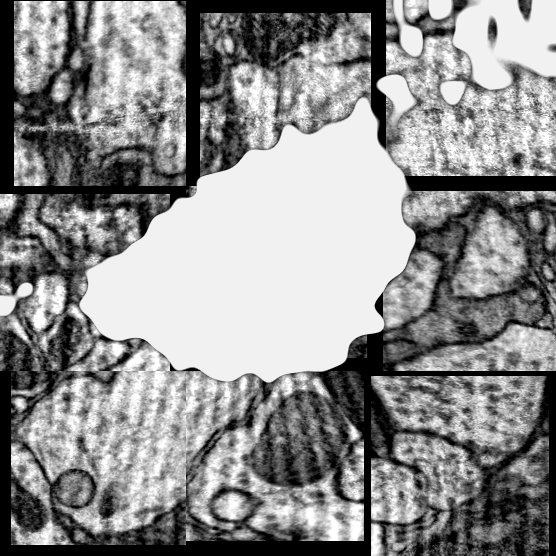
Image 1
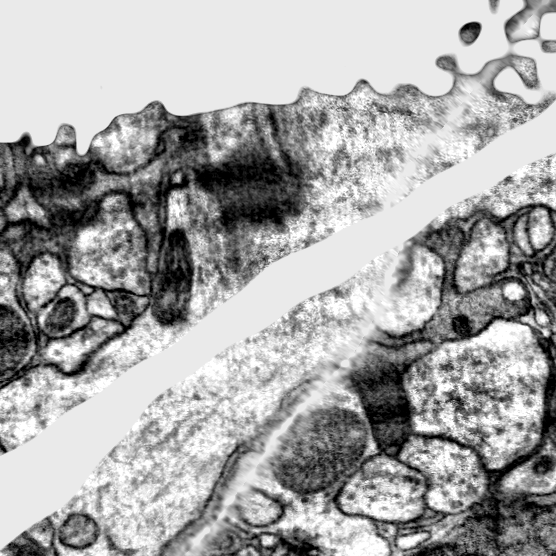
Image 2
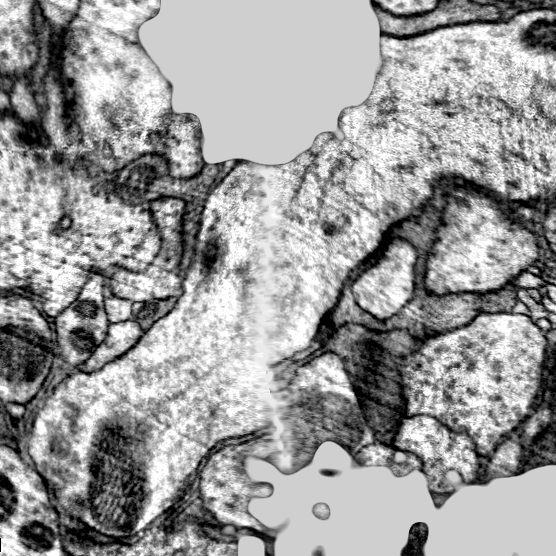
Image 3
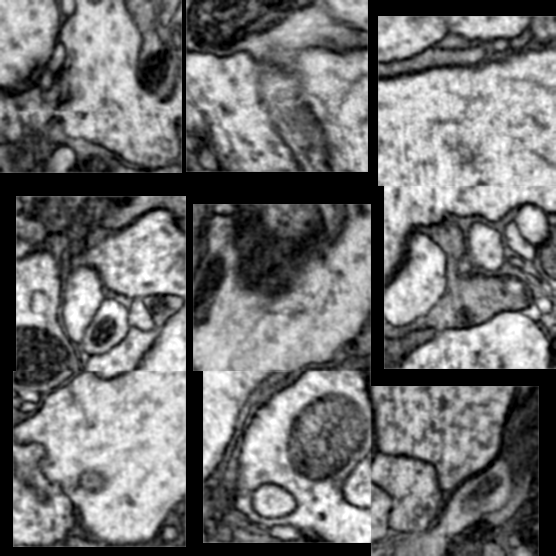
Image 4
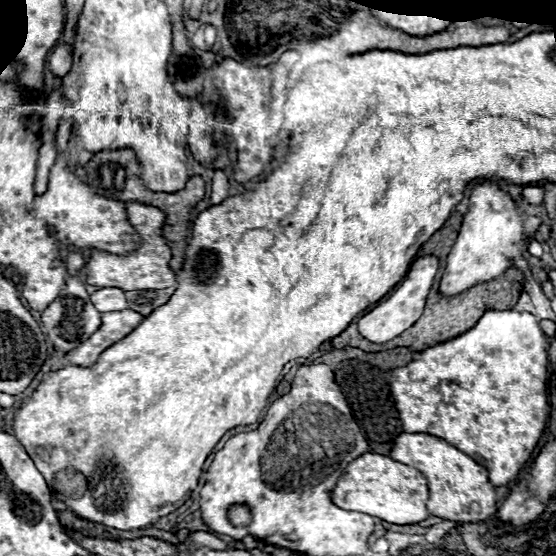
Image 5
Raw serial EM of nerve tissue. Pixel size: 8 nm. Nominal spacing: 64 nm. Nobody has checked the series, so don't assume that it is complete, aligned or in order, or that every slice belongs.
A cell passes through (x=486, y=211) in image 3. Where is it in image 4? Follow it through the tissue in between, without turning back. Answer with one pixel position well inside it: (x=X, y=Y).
(x=486, y=250)

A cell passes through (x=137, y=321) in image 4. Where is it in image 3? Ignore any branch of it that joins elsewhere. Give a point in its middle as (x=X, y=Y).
(x=119, y=310)

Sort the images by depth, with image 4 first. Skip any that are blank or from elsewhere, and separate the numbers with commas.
4, 2, 1, 5, 3

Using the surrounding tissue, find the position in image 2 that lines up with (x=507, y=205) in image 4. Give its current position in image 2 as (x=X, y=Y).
(x=516, y=207)

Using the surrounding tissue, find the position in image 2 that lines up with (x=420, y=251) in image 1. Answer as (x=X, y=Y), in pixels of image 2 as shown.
(x=425, y=255)

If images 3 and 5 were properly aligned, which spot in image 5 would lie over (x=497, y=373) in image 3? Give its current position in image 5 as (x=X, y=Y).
(x=504, y=392)

